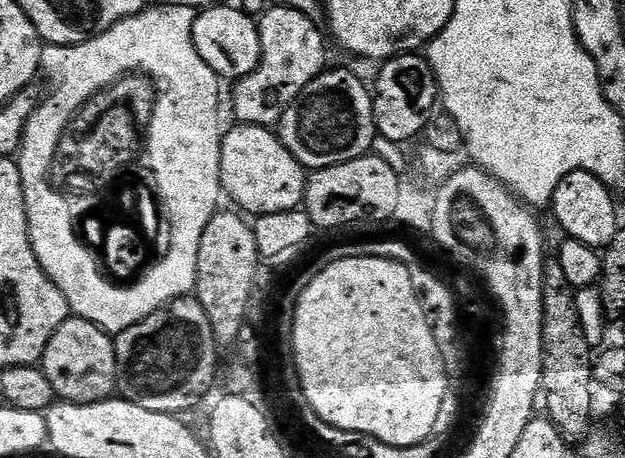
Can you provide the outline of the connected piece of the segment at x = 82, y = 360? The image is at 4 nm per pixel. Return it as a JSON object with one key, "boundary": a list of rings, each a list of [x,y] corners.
{"boundary":[[[70,317],[58,325],[54,337],[46,345],[46,353],[42,360],[42,370],[46,381],[54,389],[56,399],[66,403],[101,403],[104,399],[111,399],[117,394],[116,374],[118,361],[116,360],[116,344],[113,336],[85,319]]]}

